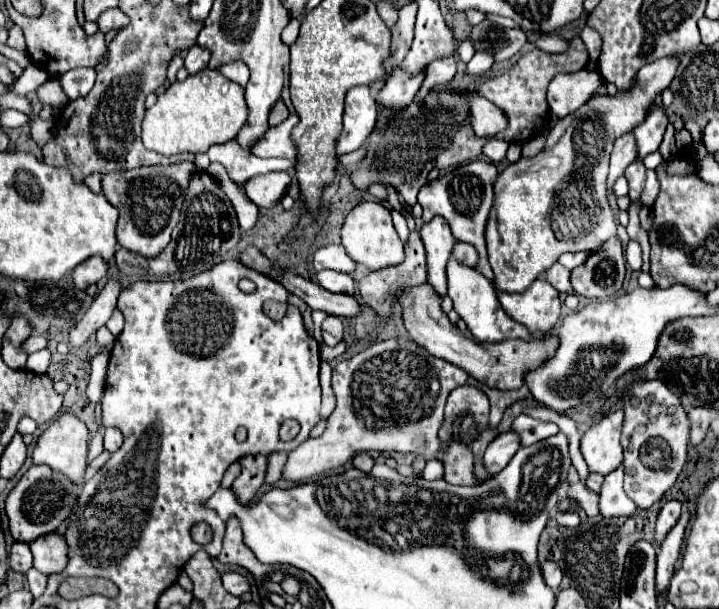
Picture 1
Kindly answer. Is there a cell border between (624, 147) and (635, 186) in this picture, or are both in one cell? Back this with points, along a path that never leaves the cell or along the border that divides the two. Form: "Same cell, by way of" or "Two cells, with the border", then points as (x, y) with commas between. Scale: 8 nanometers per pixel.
Two cells, with the border (624, 176), (624, 171), (636, 159), (638, 159)

